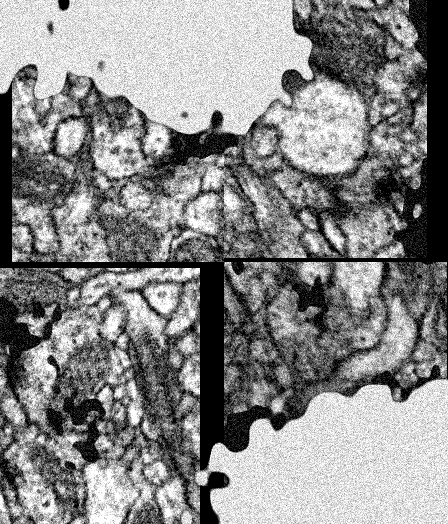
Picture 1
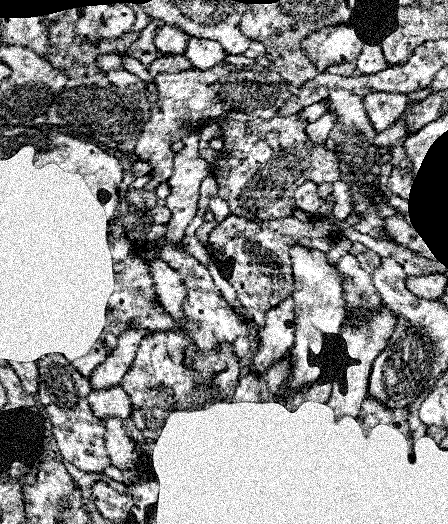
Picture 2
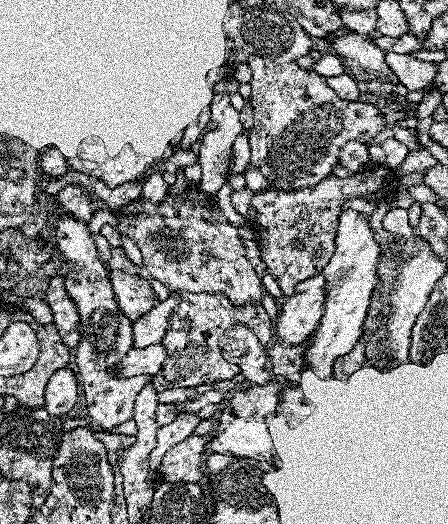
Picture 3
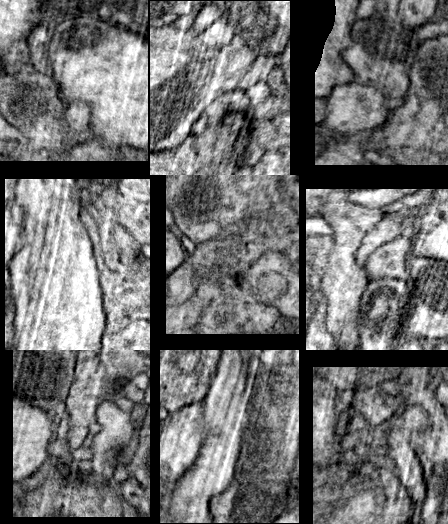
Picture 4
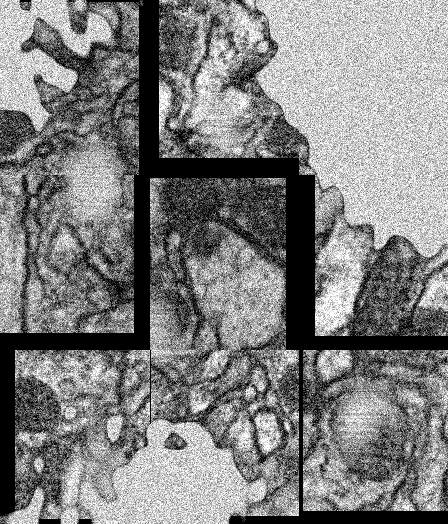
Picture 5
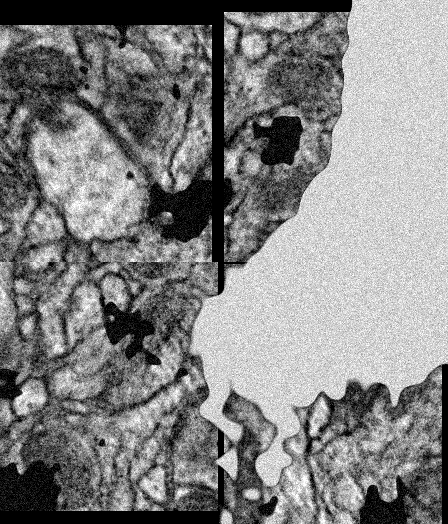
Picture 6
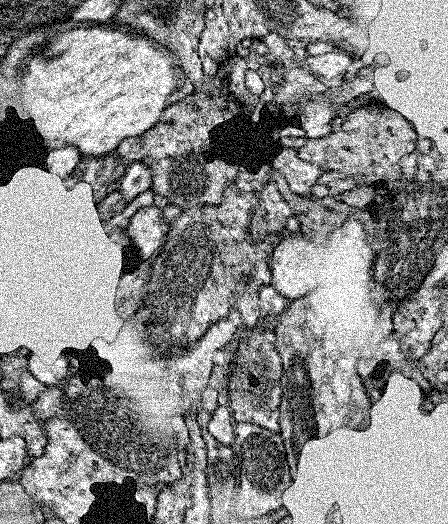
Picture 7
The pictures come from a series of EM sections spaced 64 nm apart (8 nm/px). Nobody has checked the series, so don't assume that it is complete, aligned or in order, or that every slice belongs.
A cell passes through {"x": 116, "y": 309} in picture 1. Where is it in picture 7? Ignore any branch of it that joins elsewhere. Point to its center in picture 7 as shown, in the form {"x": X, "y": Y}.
{"x": 331, "y": 67}

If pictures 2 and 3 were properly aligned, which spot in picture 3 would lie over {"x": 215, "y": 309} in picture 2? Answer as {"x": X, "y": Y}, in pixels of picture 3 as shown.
{"x": 248, "y": 281}

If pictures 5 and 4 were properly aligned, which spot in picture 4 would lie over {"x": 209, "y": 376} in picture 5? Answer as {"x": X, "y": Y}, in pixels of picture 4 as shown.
{"x": 386, "y": 377}

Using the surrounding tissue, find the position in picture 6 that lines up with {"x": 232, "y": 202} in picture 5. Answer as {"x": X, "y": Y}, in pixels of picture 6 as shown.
{"x": 97, "y": 85}

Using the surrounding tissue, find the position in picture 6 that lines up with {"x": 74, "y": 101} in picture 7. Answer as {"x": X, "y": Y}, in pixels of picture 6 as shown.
{"x": 70, "y": 177}

